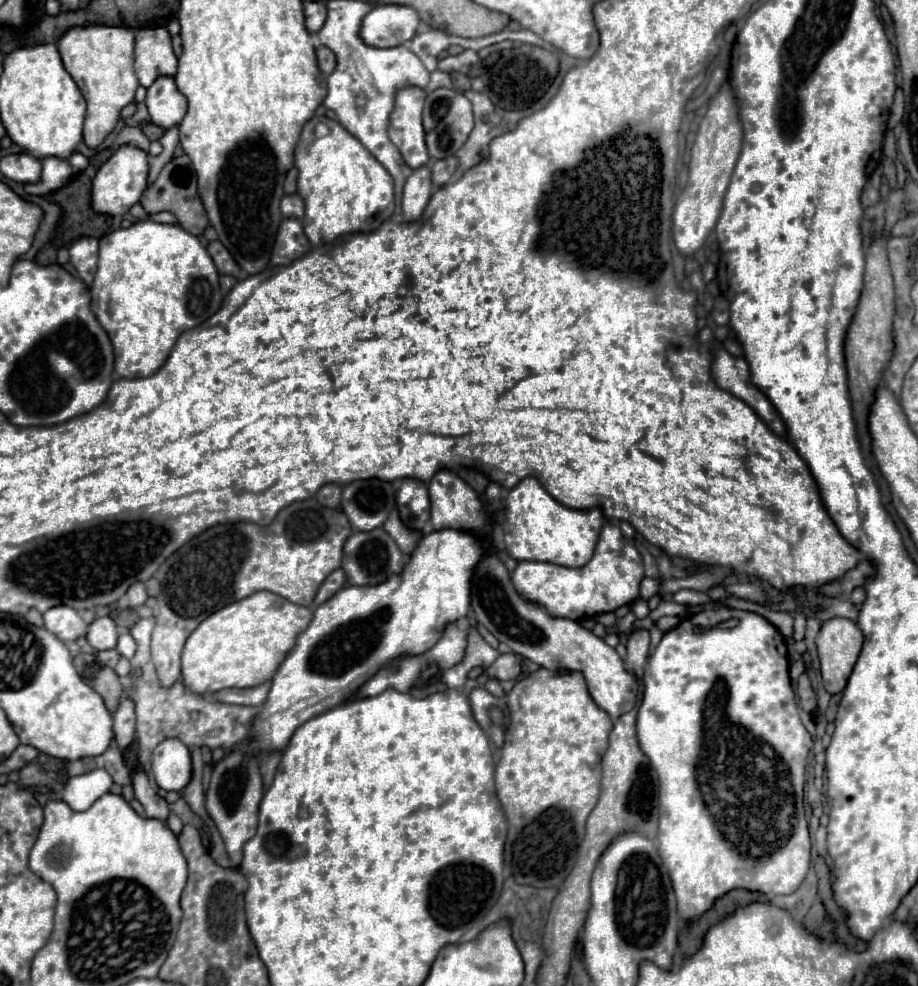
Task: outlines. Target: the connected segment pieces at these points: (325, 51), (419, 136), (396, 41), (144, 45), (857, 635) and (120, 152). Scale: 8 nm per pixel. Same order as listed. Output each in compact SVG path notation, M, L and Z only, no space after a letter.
M320 46L320 48L316 48L316 56L318 56L318 66L320 66L320 70L322 70L324 74L330 74L330 72L334 70L334 66L336 66L336 56L334 56L334 52L332 52L330 48L326 48L326 46Z
M404 86L398 90L396 104L390 114L388 136L410 168L420 168L430 162L422 126L424 100L426 90L418 86Z
M378 4L362 20L360 38L374 48L392 48L408 42L418 28L418 14L410 6Z
M144 28L136 34L136 76L148 88L160 76L176 74L176 56L172 52L166 28Z
M832 618L822 624L816 636L816 646L828 694L838 694L846 688L854 662L862 652L862 642L862 632L848 618Z
M120 146L98 170L92 182L92 208L102 214L126 214L136 202L140 202L148 186L148 154L136 146Z

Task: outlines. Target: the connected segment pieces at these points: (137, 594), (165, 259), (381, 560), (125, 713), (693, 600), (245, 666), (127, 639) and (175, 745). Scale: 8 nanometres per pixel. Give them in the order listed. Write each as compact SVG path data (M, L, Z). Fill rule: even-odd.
M142 582L134 584L128 592L126 592L126 600L128 600L128 606L130 608L138 608L142 606L146 600L148 600L148 594L146 594L146 588Z
M140 220L130 228L114 230L100 240L100 262L90 294L92 312L108 332L114 346L114 370L122 378L154 374L166 362L178 336L210 318L222 302L218 270L200 240L182 230L178 224L158 224L152 220Z
M382 528L370 532L354 532L344 544L342 570L346 572L348 584L352 586L376 586L378 582L384 582L390 574L400 574L404 570L404 564L406 558L398 550L398 544Z
M124 698L114 712L114 738L118 748L124 752L132 742L136 734L136 718L134 718L134 706L128 698Z
M680 590L680 592L674 594L674 602L678 602L678 604L688 604L688 606L698 606L698 604L710 602L710 598L708 598L708 594L704 594L704 592Z
M256 592L210 614L186 640L182 652L182 682L198 696L224 688L260 686L274 678L278 662L293 649L298 634L310 624L312 610L272 592Z
M124 632L124 634L118 638L116 650L118 650L120 656L124 656L124 658L130 660L130 658L134 656L134 652L136 652L136 642L134 642L134 638L132 638L128 632Z
M166 738L154 748L152 774L162 790L180 792L192 776L190 750L178 738Z

